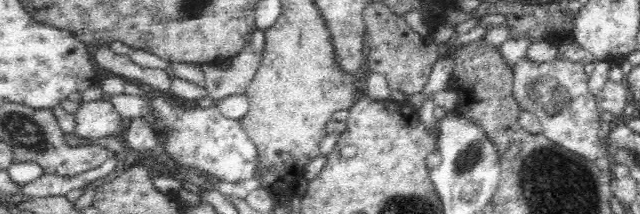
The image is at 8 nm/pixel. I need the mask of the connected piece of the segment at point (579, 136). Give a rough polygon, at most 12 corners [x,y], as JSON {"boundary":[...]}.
{"boundary":[[580,62],[513,66],[548,140],[595,162],[601,111]]}

